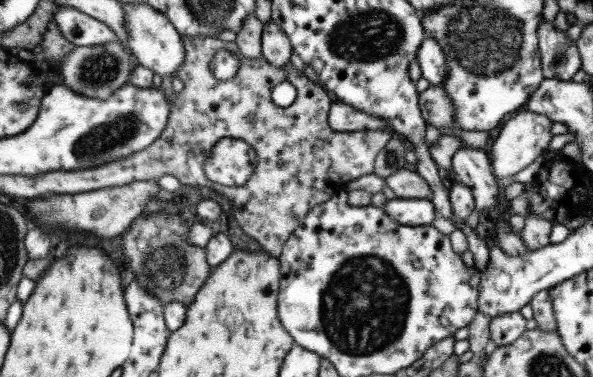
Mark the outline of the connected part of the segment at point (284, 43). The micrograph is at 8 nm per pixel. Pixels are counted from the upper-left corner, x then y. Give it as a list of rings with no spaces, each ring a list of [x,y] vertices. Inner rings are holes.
[[[273,20],[263,28],[263,56],[273,65],[283,67],[290,63],[293,46],[287,32]]]

